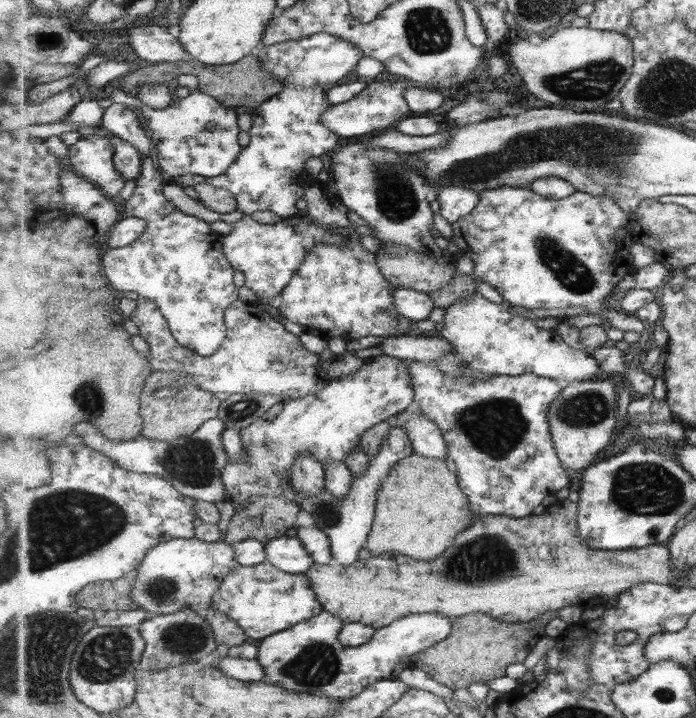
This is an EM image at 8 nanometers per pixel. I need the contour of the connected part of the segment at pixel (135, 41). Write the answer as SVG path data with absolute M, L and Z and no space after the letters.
M158 25L135 26L129 29L128 42L144 62L185 62L190 55L176 31Z

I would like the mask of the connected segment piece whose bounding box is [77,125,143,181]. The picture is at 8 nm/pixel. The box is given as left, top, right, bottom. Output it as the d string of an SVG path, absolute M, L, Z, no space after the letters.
M104 125L79 128L77 132L81 133L83 137L103 134L115 148L113 160L119 172L123 174L123 178L129 181L137 180L137 178L141 176L143 156L141 152L139 152L139 149L135 148L131 142L127 142L114 135L112 132L109 132Z

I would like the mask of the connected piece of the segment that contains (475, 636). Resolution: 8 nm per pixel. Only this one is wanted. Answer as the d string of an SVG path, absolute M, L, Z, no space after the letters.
M549 611L526 623L497 620L483 613L456 617L451 634L434 647L413 655L411 667L421 668L435 681L452 690L467 689L473 681L489 682L493 678L505 676L509 664L525 662L535 644L546 637L545 626L558 616L558 611Z

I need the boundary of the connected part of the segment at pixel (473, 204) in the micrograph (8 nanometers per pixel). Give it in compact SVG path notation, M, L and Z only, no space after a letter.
M459 185L442 187L438 196L440 214L447 222L453 224L470 215L479 204L479 200L481 195L469 188Z

